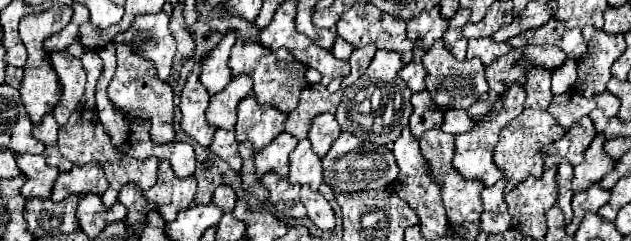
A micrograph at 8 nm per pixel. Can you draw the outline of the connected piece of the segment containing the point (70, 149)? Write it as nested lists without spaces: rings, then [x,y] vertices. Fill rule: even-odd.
[[[95,51],[85,53],[81,57],[81,61],[87,69],[87,85],[85,85],[85,93],[83,93],[77,109],[71,113],[69,121],[59,127],[59,149],[73,165],[85,165],[85,163],[95,161],[105,169],[105,175],[109,179],[109,189],[103,195],[103,203],[107,207],[111,207],[117,201],[121,187],[131,181],[137,183],[137,187],[141,187],[141,189],[149,189],[155,183],[159,161],[155,157],[145,159],[145,161],[137,161],[137,159],[129,157],[127,153],[123,153],[121,149],[117,149],[115,145],[111,145],[111,137],[107,135],[105,127],[101,125],[101,121],[97,117],[97,107],[95,107],[95,83],[103,73],[103,61],[99,59],[99,55]]]

